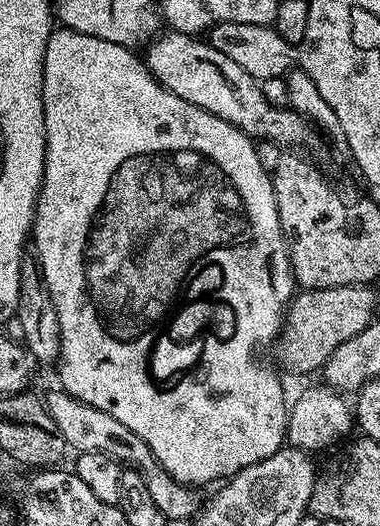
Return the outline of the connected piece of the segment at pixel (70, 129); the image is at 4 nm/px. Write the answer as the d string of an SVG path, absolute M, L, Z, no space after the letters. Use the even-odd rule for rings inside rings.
M64 27L54 28L53 34L47 39L47 51L45 52L45 66L43 67L43 119L45 120L45 170L41 180L41 190L37 196L37 210L33 216L33 232L31 234L32 244L35 246L37 262L41 264L43 279L47 283L47 291L55 303L55 315L59 315L59 331L61 332L61 355L59 364L56 366L57 373L61 376L60 388L70 393L75 399L87 403L91 407L99 407L99 411L107 411L127 431L133 431L147 443L147 447L155 455L155 459L163 466L181 485L190 487L202 487L209 485L212 481L224 482L235 476L243 467L251 467L251 463L259 463L275 451L279 451L287 441L287 403L285 405L285 389L277 378L276 368L268 369L261 361L253 361L257 352L264 345L272 346L276 342L283 324L283 318L289 302L295 296L295 282L293 279L293 268L289 262L289 245L285 242L285 236L279 223L279 207L275 203L275 191L273 190L273 178L265 168L259 164L259 155L254 138L248 137L241 129L236 129L231 123L211 115L205 109L195 107L195 103L187 103L179 99L171 91L167 91L149 73L149 69L140 56L137 57L132 48L119 43L107 43L107 39L99 39L95 35L83 35L74 29Z

